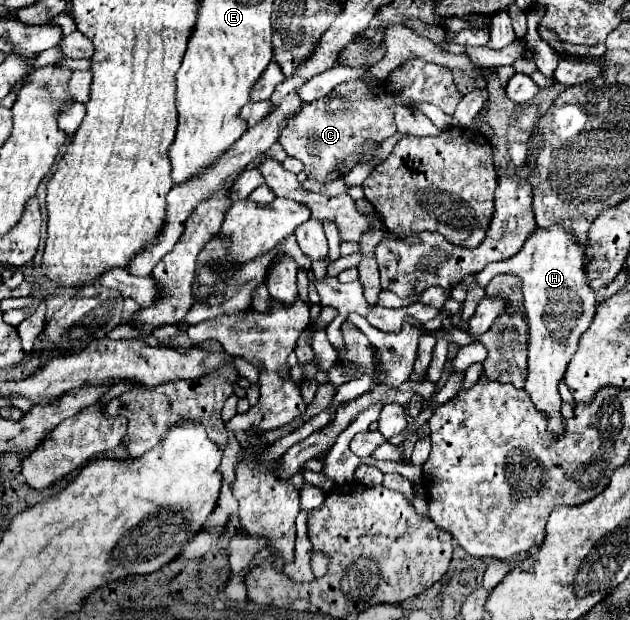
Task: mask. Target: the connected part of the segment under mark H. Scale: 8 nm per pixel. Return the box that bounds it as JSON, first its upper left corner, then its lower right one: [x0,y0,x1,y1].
[472,224,596,436]

